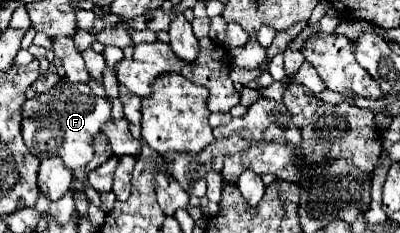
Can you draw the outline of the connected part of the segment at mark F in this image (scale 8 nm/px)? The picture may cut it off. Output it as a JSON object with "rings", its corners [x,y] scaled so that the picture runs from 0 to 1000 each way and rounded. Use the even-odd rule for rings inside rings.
{"rings":[[[163,352],[148,378],[128,378],[58,446],[53,567],[78,661],[98,687],[148,670],[178,730],[208,721],[233,678],[238,584],[253,575],[263,524],[278,515],[278,438],[228,395],[218,361]]]}

